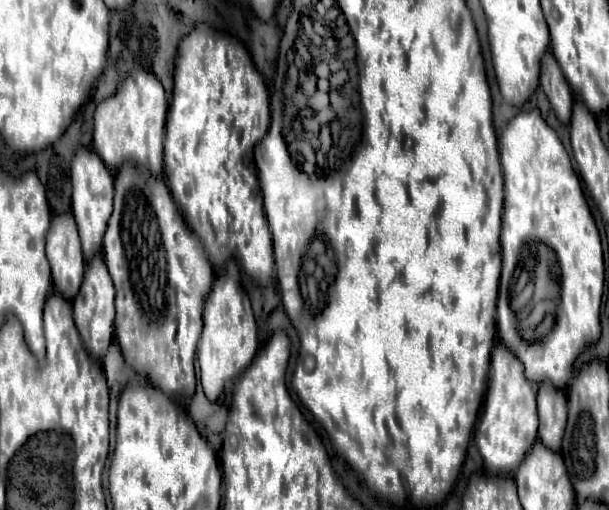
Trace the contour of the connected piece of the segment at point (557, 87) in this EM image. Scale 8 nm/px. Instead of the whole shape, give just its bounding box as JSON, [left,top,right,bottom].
[541,49,573,123]

